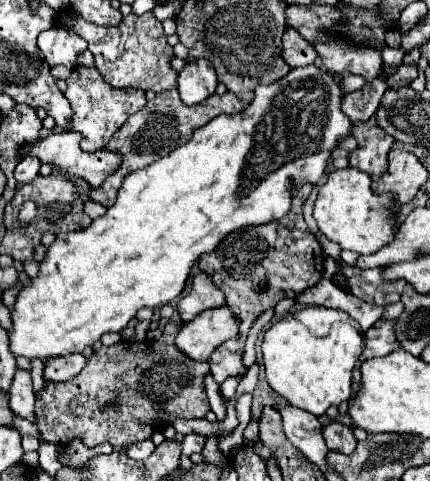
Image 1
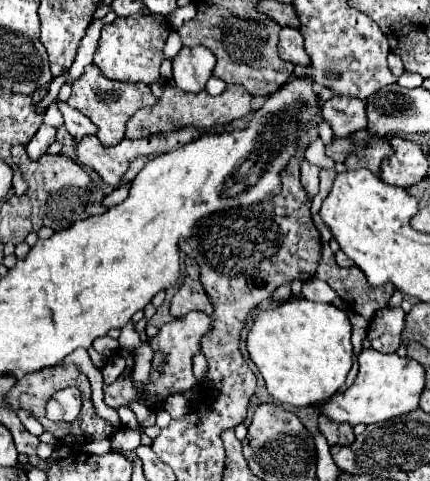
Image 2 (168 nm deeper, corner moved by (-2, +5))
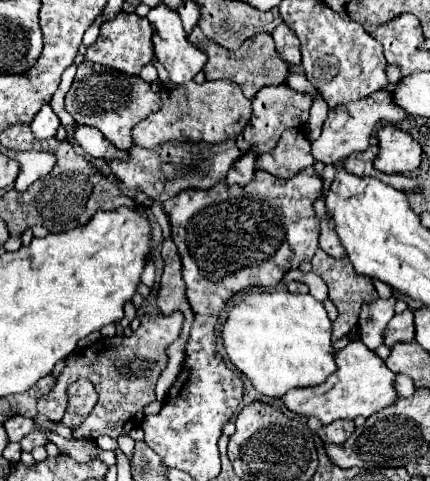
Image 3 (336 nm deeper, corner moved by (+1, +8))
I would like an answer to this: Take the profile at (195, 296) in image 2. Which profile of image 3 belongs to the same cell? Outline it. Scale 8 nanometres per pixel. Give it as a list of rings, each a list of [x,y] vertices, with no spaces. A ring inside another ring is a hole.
[[[172,240],[162,242],[162,260],[164,260],[164,272],[160,276],[160,288],[156,296],[156,304],[162,314],[170,314],[174,310],[180,310],[184,314],[184,330],[190,330],[190,324],[194,320],[194,314],[188,306],[188,300],[184,296],[184,280],[182,280],[182,264],[176,254],[176,246],[172,248]]]

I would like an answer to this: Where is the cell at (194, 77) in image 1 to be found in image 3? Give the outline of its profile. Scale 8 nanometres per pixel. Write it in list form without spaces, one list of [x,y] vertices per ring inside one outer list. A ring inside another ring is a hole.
[[[160,4],[160,6],[156,6],[156,8],[152,8],[152,10],[148,12],[148,20],[150,20],[152,28],[154,28],[154,34],[152,34],[154,58],[168,70],[168,74],[170,74],[170,78],[172,78],[174,84],[184,84],[184,82],[192,80],[192,78],[204,68],[204,64],[206,64],[206,54],[200,52],[200,50],[196,50],[196,48],[188,42],[178,12],[174,12],[174,10],[166,8],[164,4]]]

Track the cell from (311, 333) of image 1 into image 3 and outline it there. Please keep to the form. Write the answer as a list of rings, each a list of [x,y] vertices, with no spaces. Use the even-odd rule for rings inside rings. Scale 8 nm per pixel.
[[[254,290],[244,294],[244,298],[228,312],[222,326],[222,344],[236,370],[246,374],[260,394],[272,398],[280,398],[284,392],[298,386],[318,386],[336,372],[332,358],[332,320],[324,306],[310,294],[290,294],[288,290]]]

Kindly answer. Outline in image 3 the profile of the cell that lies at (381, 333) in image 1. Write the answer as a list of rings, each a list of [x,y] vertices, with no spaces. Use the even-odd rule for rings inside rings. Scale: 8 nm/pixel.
[[[390,296],[388,300],[376,300],[376,302],[368,302],[364,304],[364,308],[360,310],[360,316],[358,316],[358,332],[360,332],[360,338],[362,342],[374,350],[382,344],[382,336],[384,336],[384,330],[390,322],[390,318],[394,316],[394,302],[396,298]]]

